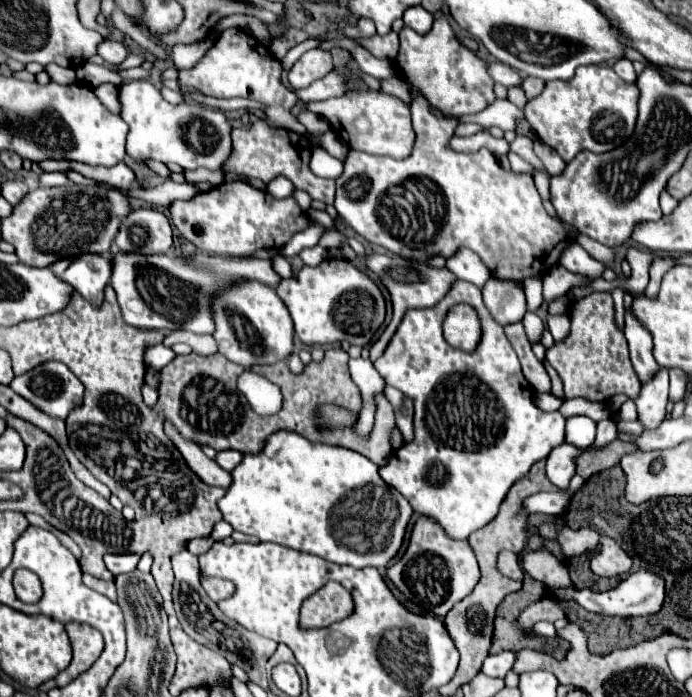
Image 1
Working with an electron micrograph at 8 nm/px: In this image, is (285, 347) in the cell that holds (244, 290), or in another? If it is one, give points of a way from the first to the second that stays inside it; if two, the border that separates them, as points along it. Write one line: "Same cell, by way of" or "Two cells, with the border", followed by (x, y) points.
Same cell, by way of (248, 310), (267, 321)

